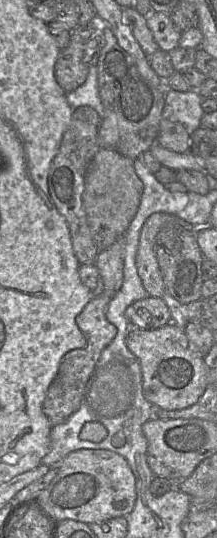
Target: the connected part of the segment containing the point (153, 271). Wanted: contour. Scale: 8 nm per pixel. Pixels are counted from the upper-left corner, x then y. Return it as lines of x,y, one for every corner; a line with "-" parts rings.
165,212
151,214
144,222
137,247
135,262
143,286
151,297
165,294
164,280
154,251
157,233
166,225
190,226
181,218

